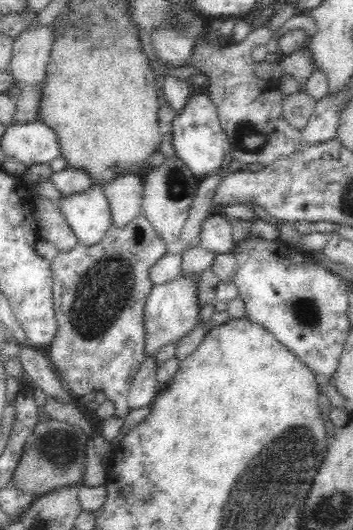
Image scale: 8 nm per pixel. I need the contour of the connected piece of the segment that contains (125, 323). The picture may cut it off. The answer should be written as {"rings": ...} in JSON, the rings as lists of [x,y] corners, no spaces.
{"rings":[[[143,214],[123,228],[112,228],[97,243],[77,243],[71,250],[59,251],[50,264],[53,271],[53,309],[57,317],[57,334],[46,348],[55,374],[65,390],[77,400],[89,391],[105,393],[107,400],[115,403],[114,416],[124,418],[129,412],[128,392],[135,373],[145,356],[145,302],[151,294],[153,283],[149,268],[167,253],[167,243],[159,237],[149,219]]]}

